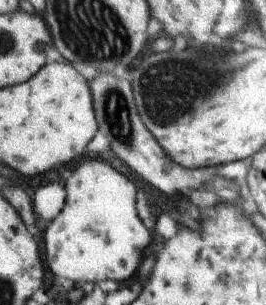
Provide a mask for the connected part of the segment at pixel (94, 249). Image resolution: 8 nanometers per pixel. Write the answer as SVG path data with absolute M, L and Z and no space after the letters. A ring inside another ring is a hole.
M88 160L82 164L70 178L66 185L66 207L44 232L44 246L48 266L64 278L72 278L76 285L84 282L97 283L103 280L128 280L132 278L138 268L142 266L144 250L152 244L152 232L146 228L138 214L138 188L132 180L128 180L122 172L112 168L102 160Z

